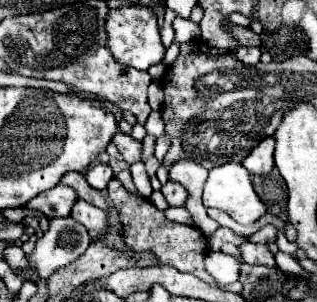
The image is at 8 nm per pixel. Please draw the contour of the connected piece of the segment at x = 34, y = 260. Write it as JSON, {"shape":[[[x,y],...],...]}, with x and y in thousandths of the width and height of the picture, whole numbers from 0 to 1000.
{"shape":[[[227,719],[158,725],[151,765],[114,798],[107,831],[82,844],[82,897],[50,897],[50,911],[69,930],[101,930],[101,897],[120,897],[132,924],[158,917],[189,884],[240,864],[278,825],[278,811],[284,785],[265,745],[233,732]]]}

